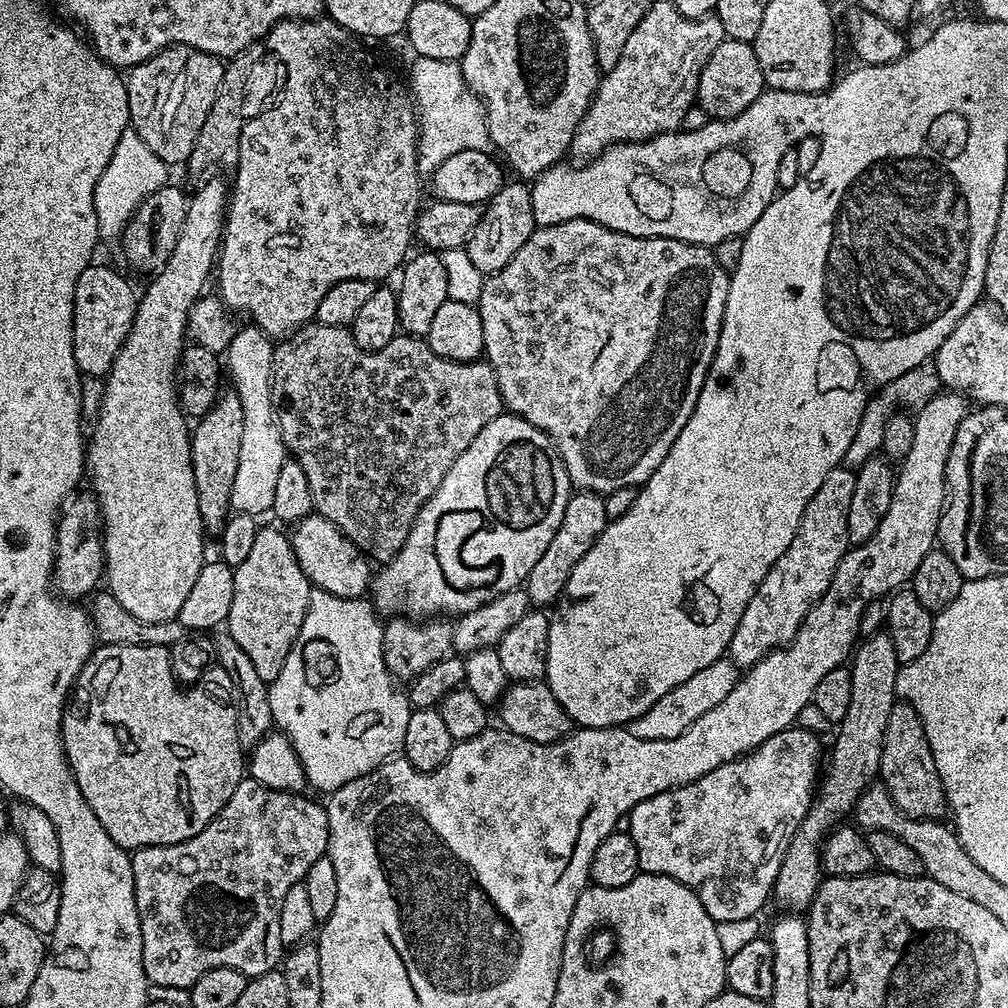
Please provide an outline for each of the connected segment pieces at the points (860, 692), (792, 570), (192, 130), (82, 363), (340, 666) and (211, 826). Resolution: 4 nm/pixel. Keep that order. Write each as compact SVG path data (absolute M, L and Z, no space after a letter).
M884 630L863 637L851 653L850 706L846 710L846 718L838 722L840 733L832 748L832 765L828 768L828 777L825 780L823 777L804 821L797 826L796 833L792 835L780 857L774 900L784 907L781 909L804 910L811 905L816 891L820 889L822 849L828 833L837 827L838 822L843 821L840 819L847 812L849 815L855 809L861 794L880 776L886 721L890 719L890 710L898 702L896 675L900 672L900 666L901 661L896 658L894 642Z
M848 466L830 470L830 474L822 478L818 494L810 498L802 514L794 542L790 542L786 554L782 554L766 578L762 578L754 598L750 598L742 614L742 622L738 622L738 630L734 630L734 638L728 643L727 655L737 668L747 670L772 649L789 644L812 605L822 598L822 594L826 594L838 562L850 547L848 519L855 485L856 472Z
M174 44L171 48L164 48L153 56L151 60L135 64L127 73L126 83L128 86L128 119L130 121L131 131L138 134L138 138L142 138L142 142L146 142L146 146L150 146L150 150L154 150L154 154L158 154L158 158L162 158L162 162L169 166L180 164L185 159L191 157L192 150L196 146L196 139L200 136L202 126L206 122L206 118L210 114L210 106L214 106L214 98L218 94L218 86L222 82L222 74L224 73L225 61L219 56L211 56L209 52L203 52L197 48L188 48L185 44Z
M96 262L82 270L74 286L72 345L74 362L85 377L107 377L108 369L112 367L112 359L132 328L132 316L136 313L137 303L137 293L132 293L127 278L119 276L114 269Z
M313 590L310 594L310 602L306 610L306 618L302 622L302 630L298 630L298 638L294 642L294 646L290 650L290 654L286 658L286 662L282 666L282 674L278 674L278 678L274 678L268 684L268 697L270 698L270 714L272 715L272 723L279 731L287 736L288 741L294 746L294 750L298 754L298 758L304 767L304 779L309 785L312 784L316 788L321 788L324 794L336 792L342 786L346 786L346 782L354 782L354 778L362 778L368 772L373 772L380 764L386 760L391 760L404 747L404 739L406 738L406 725L410 722L410 714L414 710L410 703L409 697L404 696L395 688L394 677L388 671L383 654L383 634L385 625L382 623L381 617L373 610L369 601L364 598L347 600L341 596L335 596L329 592L321 592Z
M245 778L238 782L238 790L230 794L230 802L226 802L226 806L222 806L219 814L201 832L194 834L194 838L186 838L186 842L166 846L138 848L131 853L136 905L142 930L142 966L149 985L156 987L157 984L160 988L188 990L199 976L206 974L206 970L233 968L251 978L271 972L281 963L286 952L286 946L282 942L282 934L278 927L278 918L282 914L282 901L286 898L290 886L301 883L305 874L310 870L310 866L314 866L314 862L318 862L318 858L325 856L328 851L328 809L323 803L315 804L306 797L307 795L304 794L267 788L256 780Z

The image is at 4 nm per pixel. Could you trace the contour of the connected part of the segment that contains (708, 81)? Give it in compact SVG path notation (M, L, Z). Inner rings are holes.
M725 39L711 54L696 77L696 98L701 110L713 119L736 117L756 101L766 85L756 50L752 44L741 40Z

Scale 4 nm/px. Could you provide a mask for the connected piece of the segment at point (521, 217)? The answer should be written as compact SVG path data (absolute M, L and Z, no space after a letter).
M524 182L516 183L520 184L501 183L500 189L492 195L491 200L483 205L478 226L474 226L472 237L468 239L466 250L470 254L470 264L478 266L478 270L482 273L491 274L502 270L502 266L506 266L506 262L510 262L510 258L514 258L514 254L518 254L518 250L538 227L532 213L532 193L529 185Z

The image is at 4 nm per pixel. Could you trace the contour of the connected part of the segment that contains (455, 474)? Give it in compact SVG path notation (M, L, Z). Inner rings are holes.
M501 414L498 418L494 418L486 426L482 426L478 438L474 438L474 442L470 442L470 446L466 446L466 450L462 450L462 454L458 454L454 466L450 466L450 470L446 470L446 478L442 478L438 490L434 490L434 494L416 513L416 521L412 523L406 542L398 550L398 554L394 554L392 559L381 567L384 569L377 576L375 573L371 577L370 600L375 611L380 614L385 614L384 612L399 614L401 617L407 618L436 618L441 614L446 614L442 612L463 614L470 610L478 610L478 606L506 594L511 588L521 587L527 581L530 570L534 570L534 562L538 562L538 558L542 558L546 546L550 546L550 538L554 538L554 534L558 530L558 522L562 522L562 514L566 514L566 502L573 491L570 478L566 474L566 466L556 452L556 446L552 439L546 433L523 420L521 416ZM439 572L441 578L445 580L445 584L441 588L420 588L420 584L438 583Z

